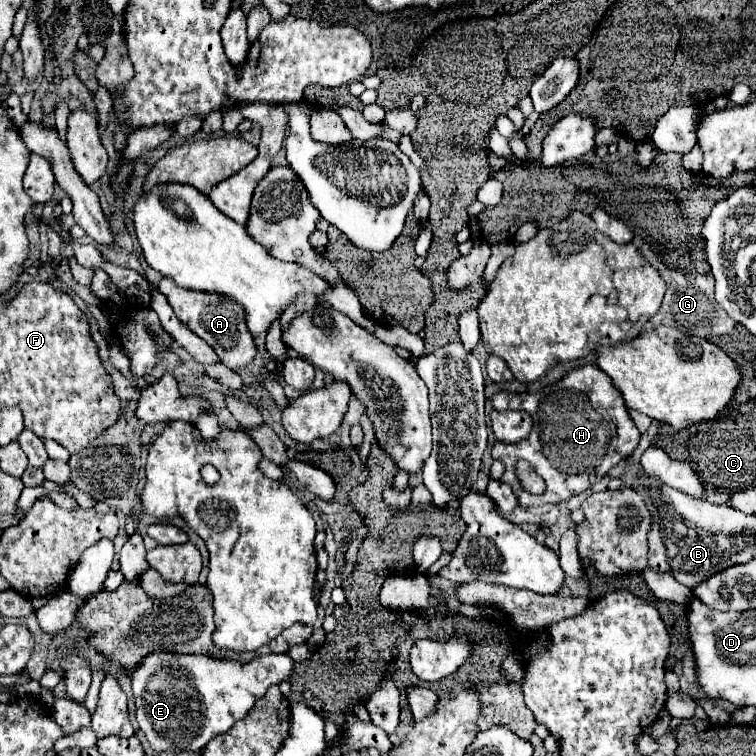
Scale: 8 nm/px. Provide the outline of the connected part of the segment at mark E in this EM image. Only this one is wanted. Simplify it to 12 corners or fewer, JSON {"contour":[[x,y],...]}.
{"contour":[[147,654],[131,676],[157,752],[201,750],[289,680],[247,664]]}

